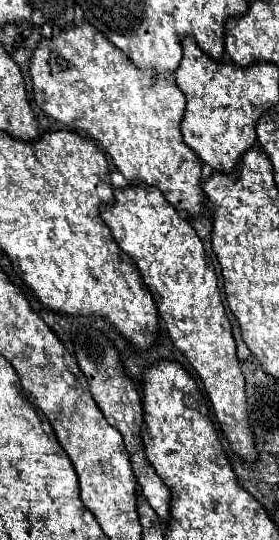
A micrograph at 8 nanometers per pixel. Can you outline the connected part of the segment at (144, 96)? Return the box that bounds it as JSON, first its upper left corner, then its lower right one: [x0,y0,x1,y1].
[29,21,205,215]

